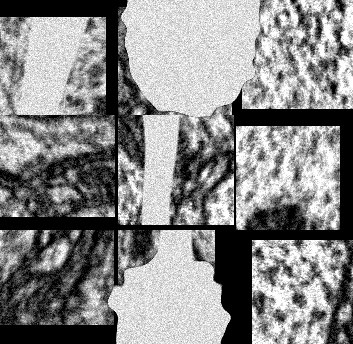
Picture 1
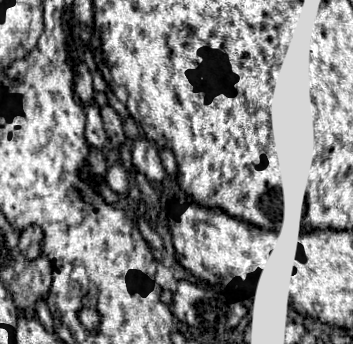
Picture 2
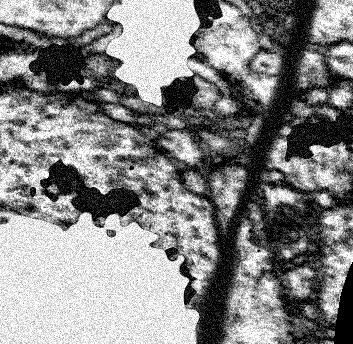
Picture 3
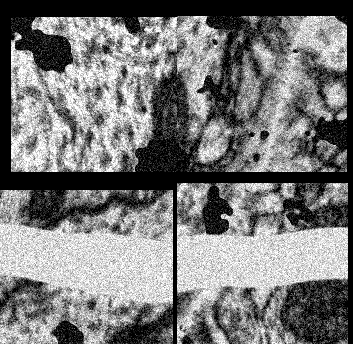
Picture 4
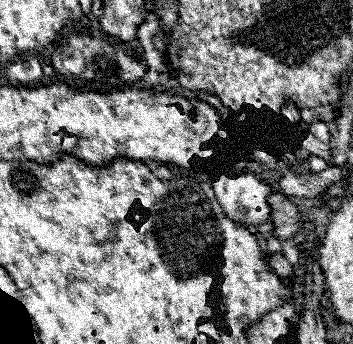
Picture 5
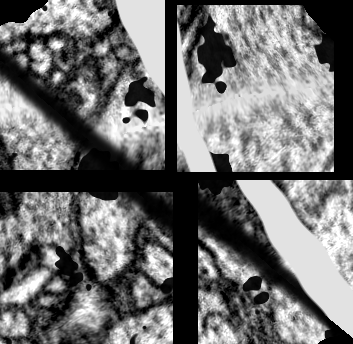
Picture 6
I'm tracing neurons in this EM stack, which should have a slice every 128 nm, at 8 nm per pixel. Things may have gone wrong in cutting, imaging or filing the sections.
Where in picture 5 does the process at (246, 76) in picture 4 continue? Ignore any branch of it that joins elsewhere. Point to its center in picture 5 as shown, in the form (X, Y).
(284, 218)

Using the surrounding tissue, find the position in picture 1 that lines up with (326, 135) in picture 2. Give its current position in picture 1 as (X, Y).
(251, 150)

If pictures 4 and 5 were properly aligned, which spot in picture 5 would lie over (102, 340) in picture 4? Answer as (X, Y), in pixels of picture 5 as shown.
(62, 90)

